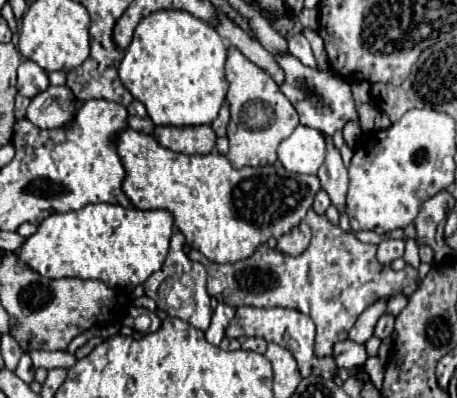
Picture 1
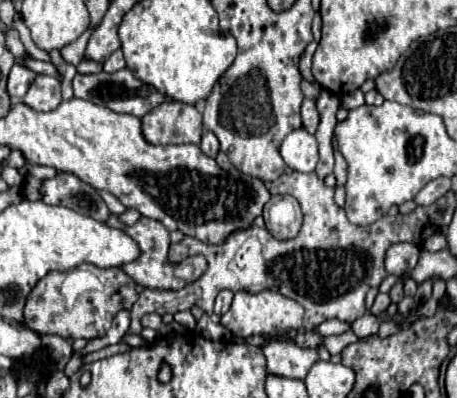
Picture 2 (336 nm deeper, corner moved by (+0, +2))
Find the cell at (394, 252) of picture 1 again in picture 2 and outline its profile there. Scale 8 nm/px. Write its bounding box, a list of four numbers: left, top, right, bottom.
[385,242,419,276]

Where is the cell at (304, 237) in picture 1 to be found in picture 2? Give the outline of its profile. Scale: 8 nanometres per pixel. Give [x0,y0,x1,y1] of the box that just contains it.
[263,196,303,240]

